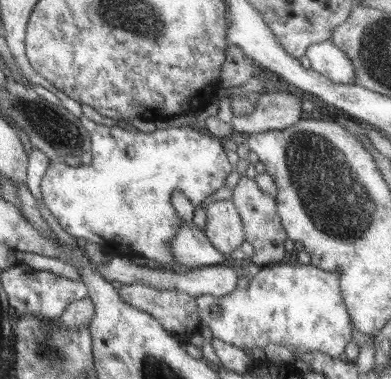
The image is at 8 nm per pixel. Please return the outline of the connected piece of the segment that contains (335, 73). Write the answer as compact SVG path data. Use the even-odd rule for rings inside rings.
M331 40L309 46L305 58L311 62L311 70L323 74L325 78L337 84L355 84L355 70L351 66L351 60L337 46L333 46Z

